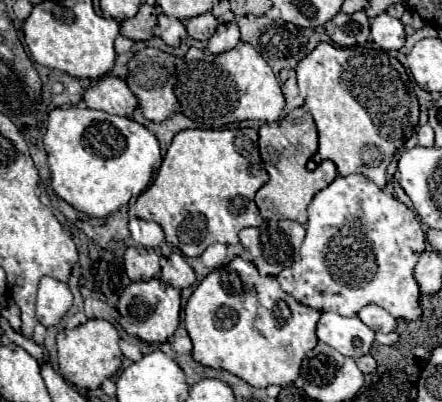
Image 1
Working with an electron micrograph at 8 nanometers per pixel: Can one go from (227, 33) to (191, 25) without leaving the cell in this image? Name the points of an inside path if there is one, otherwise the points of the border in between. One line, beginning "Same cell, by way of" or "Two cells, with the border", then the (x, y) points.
Two cells, with the border (206, 43), (211, 38), (211, 35), (213, 35), (213, 33), (217, 30), (217, 27), (220, 24)

